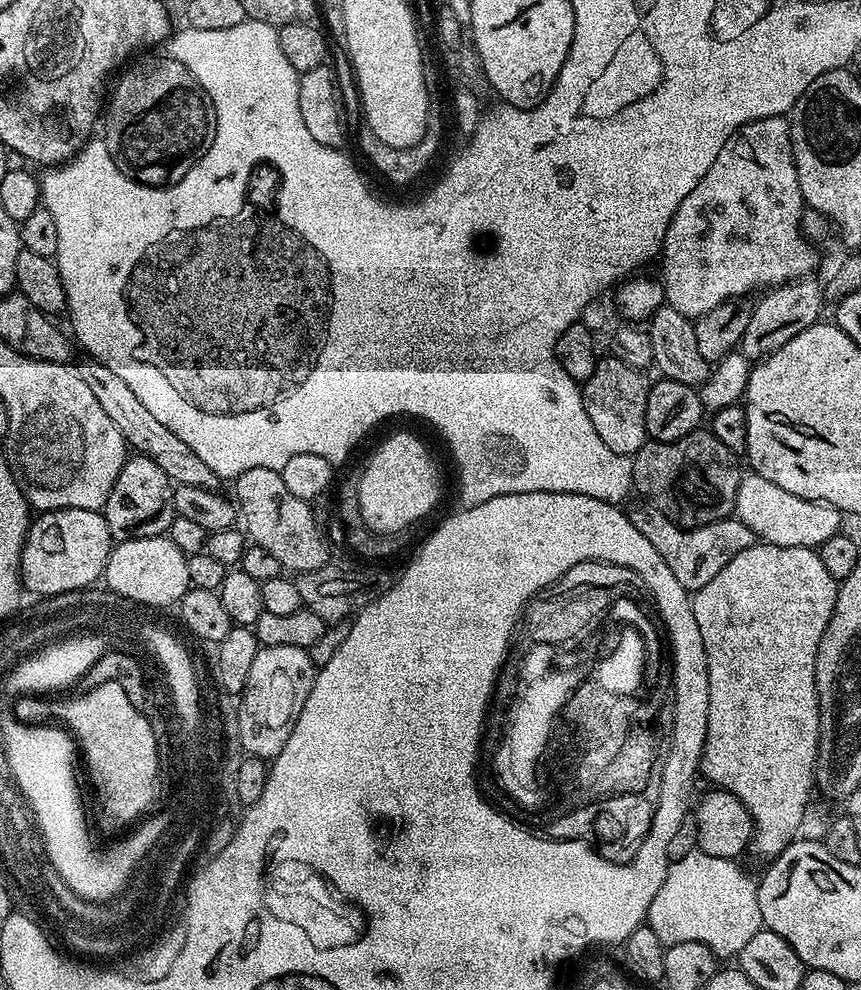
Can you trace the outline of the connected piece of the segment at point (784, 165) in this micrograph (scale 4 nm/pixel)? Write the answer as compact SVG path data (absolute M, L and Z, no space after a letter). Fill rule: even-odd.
M771 116L741 126L728 139L726 146L722 146L718 158L714 158L714 166L710 166L710 170L706 170L706 178L702 178L702 182L698 182L698 186L694 186L694 190L690 190L690 194L686 194L686 198L682 198L674 218L670 218L670 226L666 230L666 238L662 249L662 261L664 260L662 283L667 307L678 310L678 314L689 318L710 314L712 310L722 306L728 300L748 298L744 296L750 295L751 292L757 291L756 293L759 293L761 290L779 288L781 284L791 284L794 280L803 280L813 275L812 271L816 268L815 250L817 249L804 239L804 233L800 231L800 223L806 205L802 190L798 186L798 170L794 162L792 135L788 125L789 121L784 116Z

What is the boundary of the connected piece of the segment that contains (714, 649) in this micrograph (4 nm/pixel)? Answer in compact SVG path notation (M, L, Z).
M757 542L742 550L706 582L692 596L694 618L702 630L702 646L706 646L706 662L710 678L710 714L706 726L706 746L700 759L699 775L709 780L709 785L724 788L734 794L750 810L752 829L751 851L760 856L775 858L782 850L786 850L793 840L801 835L800 827L804 824L804 815L808 812L808 799L814 793L816 782L816 759L818 758L818 742L820 741L820 703L816 689L816 659L818 658L818 642L822 642L822 634L832 617L836 605L836 589L838 582L822 566L819 551L810 548L783 548L773 544Z

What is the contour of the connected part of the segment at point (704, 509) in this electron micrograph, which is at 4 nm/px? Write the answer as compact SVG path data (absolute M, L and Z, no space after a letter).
M697 430L674 442L648 440L637 450L632 461L632 486L645 496L651 507L657 508L666 518L682 528L697 528L729 519L736 511L736 495L742 479L737 453L731 452L710 430Z

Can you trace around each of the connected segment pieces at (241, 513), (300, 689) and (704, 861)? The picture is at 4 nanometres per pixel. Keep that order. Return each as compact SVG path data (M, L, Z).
M277 469L246 470L235 477L234 484L237 496L235 499L238 501L238 520L247 539L252 544L262 546L262 550L274 554L281 569L299 574L318 570L329 563L328 544L320 533L320 524L316 521L315 514L312 513L313 505L290 494Z
M261 646L254 654L246 686L238 697L237 712L239 733L249 734L254 754L264 761L271 761L286 746L306 698L310 698L317 671L307 651L298 646Z
M699 850L686 853L681 860L672 860L662 886L658 886L658 894L654 894L654 902L650 902L648 907L646 926L654 930L654 934L658 934L666 946L697 940L710 946L718 958L739 957L742 946L746 946L746 942L750 942L750 938L762 930L762 921L758 910L757 881L751 880L738 865L736 860L716 858Z

